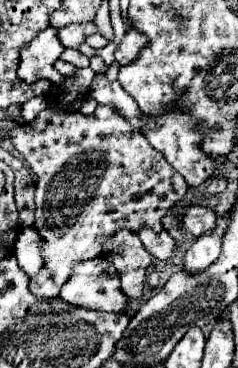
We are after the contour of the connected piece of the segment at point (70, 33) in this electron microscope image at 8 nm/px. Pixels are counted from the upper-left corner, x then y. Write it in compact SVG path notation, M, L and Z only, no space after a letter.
M88 22L88 24L72 24L58 32L60 32L60 42L64 42L66 48L78 48L82 42L86 42L86 38L90 34L96 34L98 28L96 28L96 24Z

